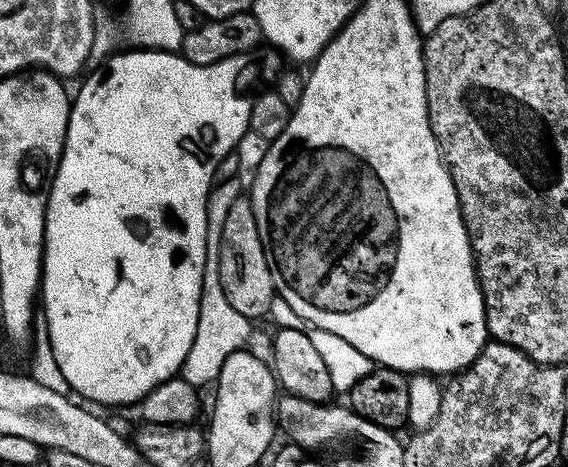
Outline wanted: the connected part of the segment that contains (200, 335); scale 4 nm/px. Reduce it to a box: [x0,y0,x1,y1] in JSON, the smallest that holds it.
[179,132,267,388]

